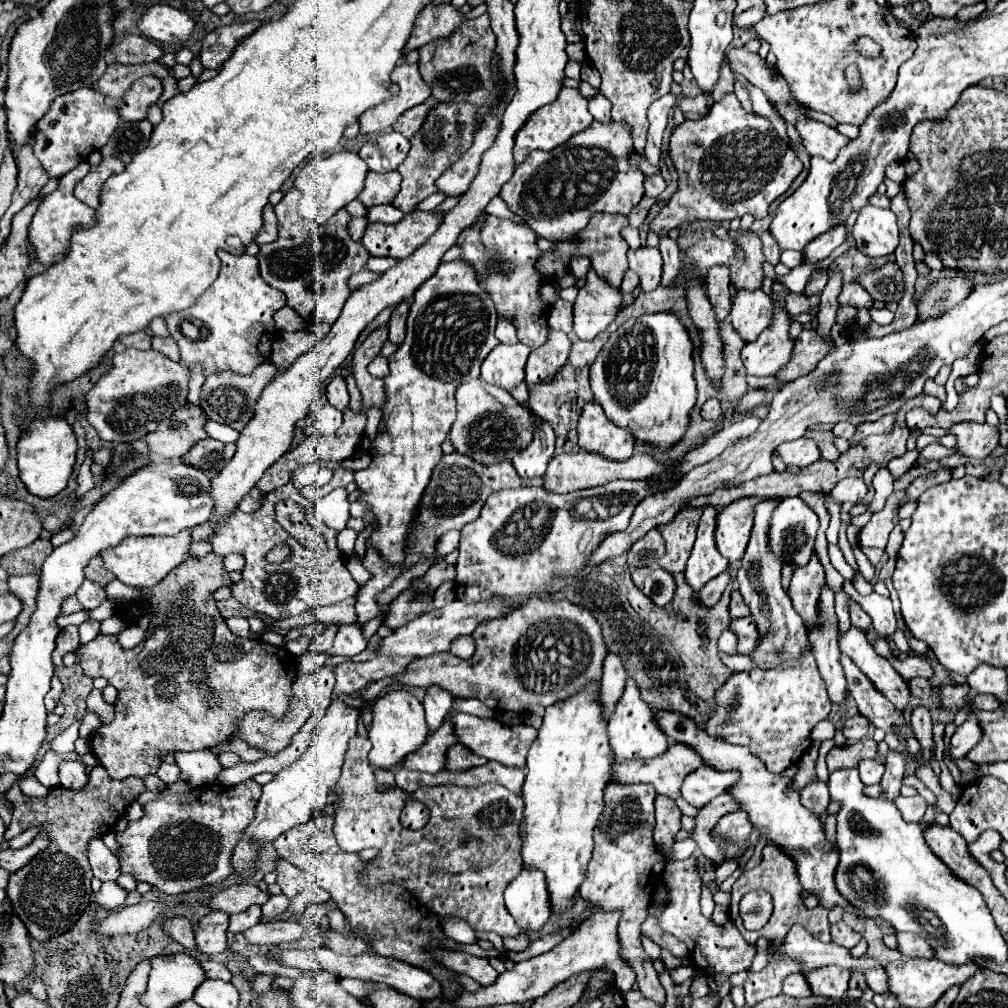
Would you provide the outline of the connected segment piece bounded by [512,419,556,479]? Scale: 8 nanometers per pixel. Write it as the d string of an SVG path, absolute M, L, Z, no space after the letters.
M536 419L536 433L534 439L530 443L530 447L526 451L522 451L520 455L516 455L512 459L512 465L516 467L520 477L544 477L544 471L548 469L550 459L554 457L554 431L550 427L550 423Z

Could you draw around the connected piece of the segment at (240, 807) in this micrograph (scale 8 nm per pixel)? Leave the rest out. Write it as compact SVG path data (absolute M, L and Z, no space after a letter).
M252 779L222 789L216 785L194 789L188 795L168 795L160 801L146 805L146 815L140 821L130 821L128 829L116 833L116 841L122 847L120 867L122 873L132 873L138 881L146 881L168 895L178 895L186 891L200 889L204 885L214 885L233 873L230 858L243 830L255 815L256 800L260 795L260 785Z

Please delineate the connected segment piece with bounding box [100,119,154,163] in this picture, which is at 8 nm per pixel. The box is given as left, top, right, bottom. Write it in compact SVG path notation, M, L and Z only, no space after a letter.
M122 121L114 131L112 139L100 149L104 157L118 157L124 163L130 163L132 157L148 145L152 135L150 121Z

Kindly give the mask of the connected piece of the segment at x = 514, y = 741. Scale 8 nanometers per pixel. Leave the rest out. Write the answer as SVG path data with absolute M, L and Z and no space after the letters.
M468 713L452 715L452 723L454 723L460 743L464 743L470 751L474 751L476 755L480 755L488 761L504 763L504 767L520 767L520 769L526 767L526 753L538 735L538 731L534 727L524 725L524 723L508 727L496 719L480 719L480 717L474 717Z

